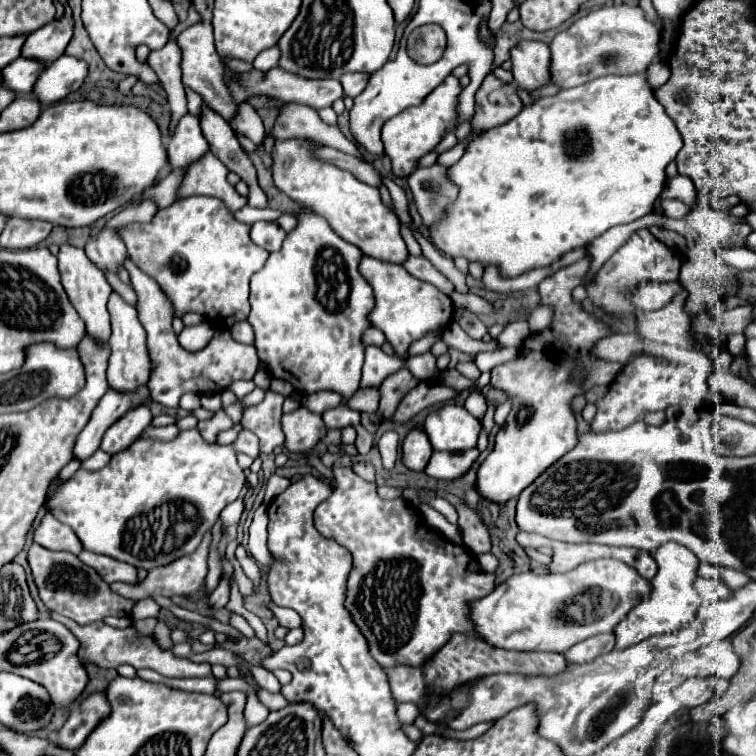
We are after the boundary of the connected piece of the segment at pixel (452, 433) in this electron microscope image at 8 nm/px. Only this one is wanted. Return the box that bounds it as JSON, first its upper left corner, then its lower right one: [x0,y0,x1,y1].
[422,402,480,452]

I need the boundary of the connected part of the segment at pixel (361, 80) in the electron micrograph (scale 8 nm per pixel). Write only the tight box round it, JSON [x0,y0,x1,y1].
[340,72,370,98]

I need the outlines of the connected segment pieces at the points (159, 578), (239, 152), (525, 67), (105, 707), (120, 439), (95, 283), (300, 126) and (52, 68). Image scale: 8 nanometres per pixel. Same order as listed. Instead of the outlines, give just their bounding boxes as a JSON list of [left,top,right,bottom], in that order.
[[114,532,212,600],[200,106,266,208],[510,40,548,92],[58,692,110,748],[100,406,152,454],[58,244,112,344],[271,104,362,158],[32,54,88,104]]

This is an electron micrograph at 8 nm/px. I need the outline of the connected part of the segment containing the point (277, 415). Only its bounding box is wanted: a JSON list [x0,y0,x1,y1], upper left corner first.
[242,390,284,454]

